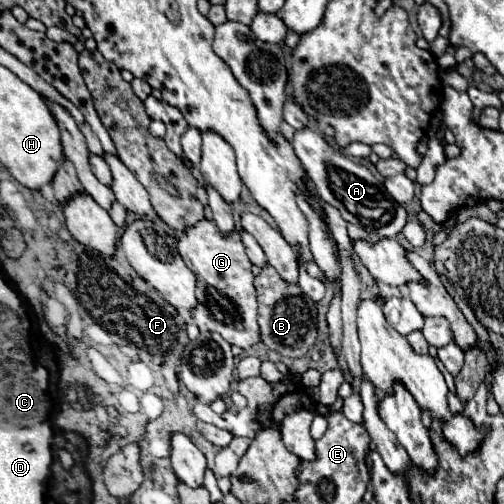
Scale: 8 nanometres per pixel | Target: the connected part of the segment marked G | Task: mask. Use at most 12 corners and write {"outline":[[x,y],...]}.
{"outline":[[213,219],[177,233],[201,331],[259,341],[251,261]]}

